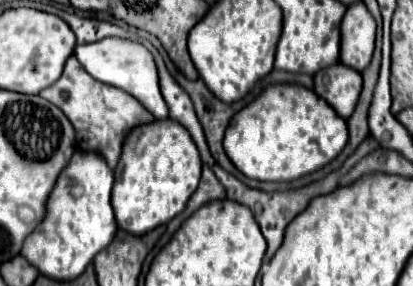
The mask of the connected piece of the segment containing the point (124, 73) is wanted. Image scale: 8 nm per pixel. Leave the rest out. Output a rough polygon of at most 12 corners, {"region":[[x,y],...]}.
{"region":[[116,37],[78,45],[96,81],[168,117],[152,53]]}

